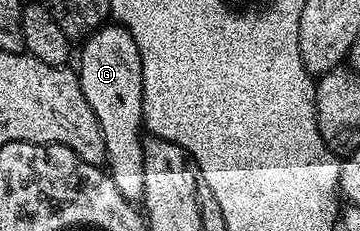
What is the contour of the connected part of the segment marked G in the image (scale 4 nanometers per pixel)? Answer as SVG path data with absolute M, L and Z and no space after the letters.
M109 23L97 33L85 37L79 49L80 86L82 95L86 95L86 103L90 103L90 111L98 115L102 139L106 139L106 171L128 201L139 202L143 198L146 183L142 175L145 138L140 137L144 129L140 52L134 39L119 23Z

